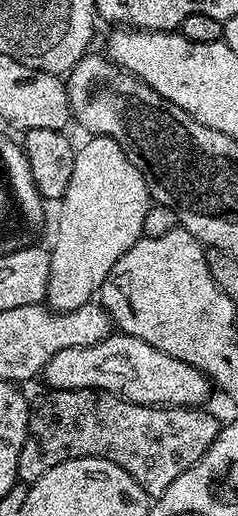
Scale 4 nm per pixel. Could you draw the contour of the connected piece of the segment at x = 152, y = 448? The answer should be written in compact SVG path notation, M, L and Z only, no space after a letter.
M91 387L77 389L76 391L48 390L39 400L34 400L29 429L25 437L25 445L21 445L21 457L17 461L19 479L30 485L37 481L53 465L61 465L70 459L108 459L129 473L147 491L148 496L158 497L163 490L185 469L189 469L213 445L221 423L215 420L209 412L203 411L202 406L197 407L146 407L140 403L128 403L120 395L108 395L94 391Z

